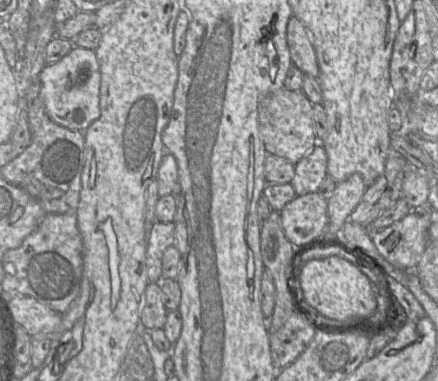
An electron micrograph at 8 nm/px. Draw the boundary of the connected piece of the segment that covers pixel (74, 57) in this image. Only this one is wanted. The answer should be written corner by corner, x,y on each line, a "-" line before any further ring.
74,47
58,62
46,65
39,73
40,96
46,112
55,123
73,131
85,132
99,118
101,75
94,50

